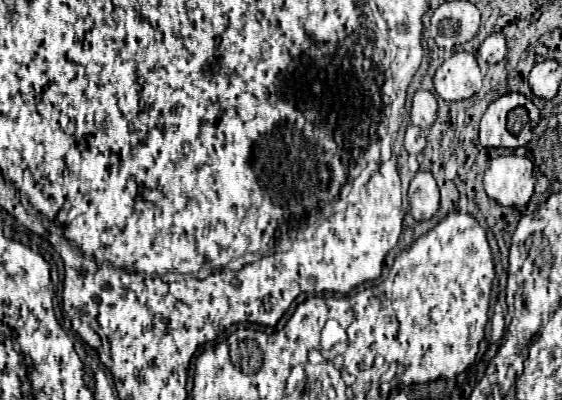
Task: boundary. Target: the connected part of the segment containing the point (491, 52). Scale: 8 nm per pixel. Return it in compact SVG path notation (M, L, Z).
M501 33L489 35L489 37L481 43L479 55L481 55L481 59L487 61L489 65L503 61L505 55L507 55L507 49L505 49L505 37L503 37Z

